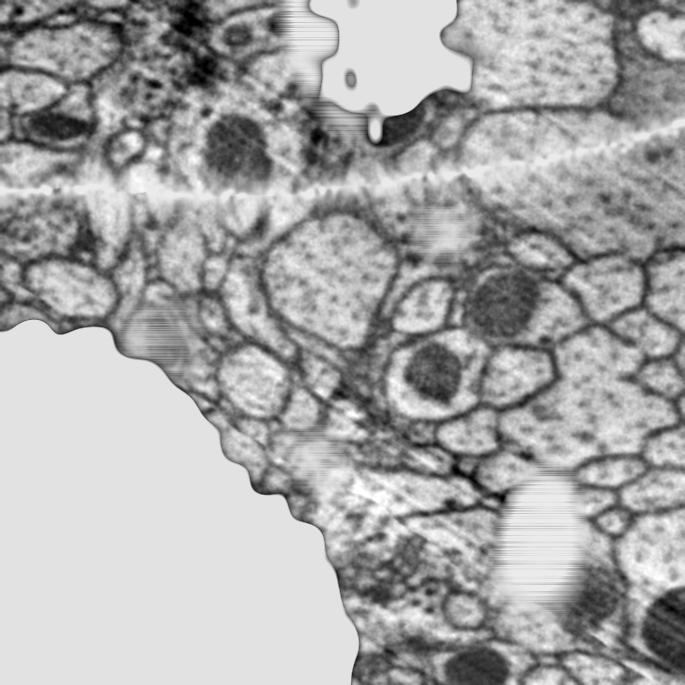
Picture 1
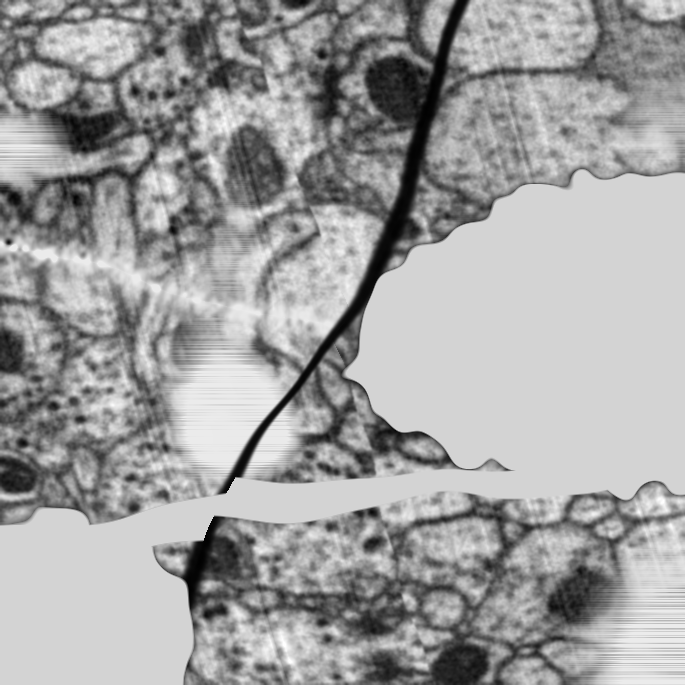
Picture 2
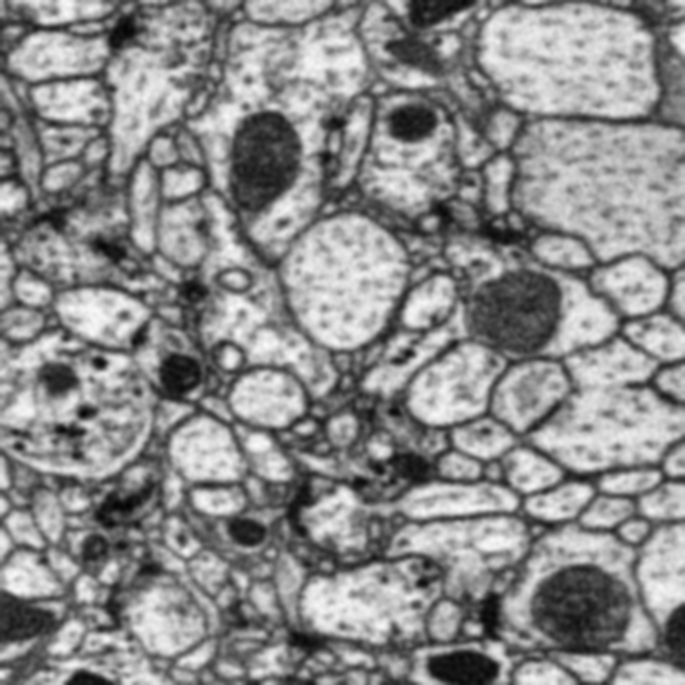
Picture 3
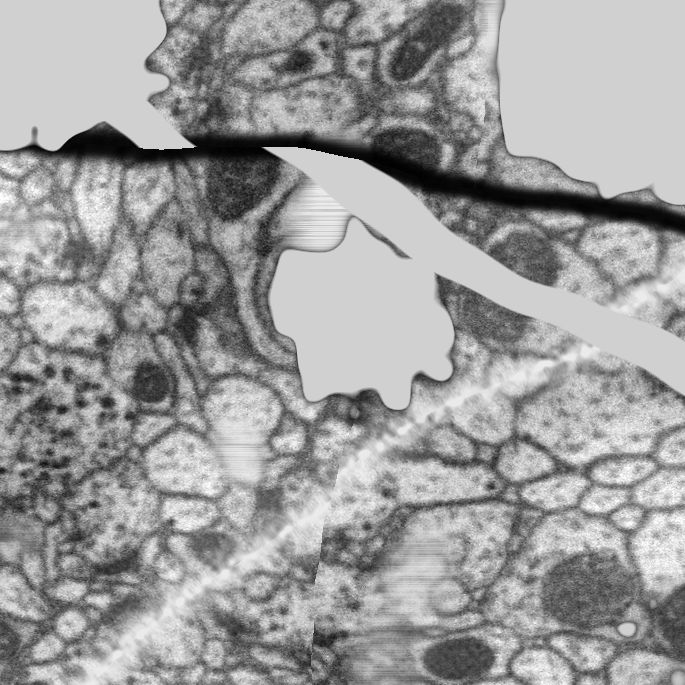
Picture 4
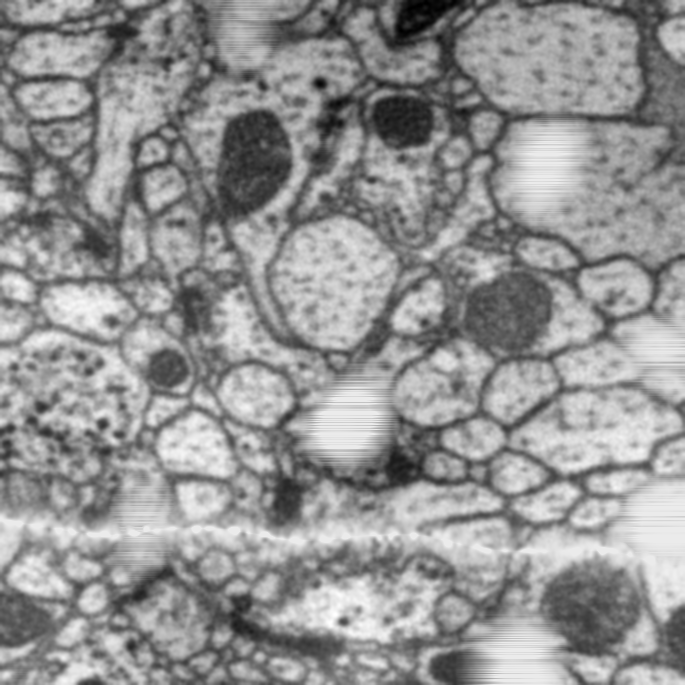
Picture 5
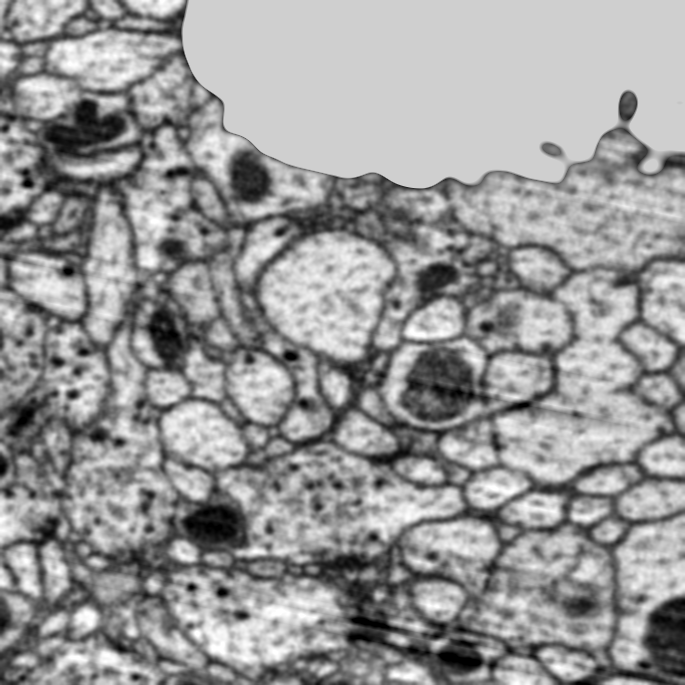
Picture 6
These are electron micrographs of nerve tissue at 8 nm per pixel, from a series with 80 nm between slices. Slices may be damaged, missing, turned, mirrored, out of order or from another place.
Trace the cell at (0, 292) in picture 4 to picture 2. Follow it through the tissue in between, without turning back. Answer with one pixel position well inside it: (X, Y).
(11, 280)

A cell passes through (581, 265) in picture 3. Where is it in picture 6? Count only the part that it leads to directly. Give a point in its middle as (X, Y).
(537, 270)

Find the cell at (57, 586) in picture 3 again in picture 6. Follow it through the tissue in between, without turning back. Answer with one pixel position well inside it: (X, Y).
(23, 558)

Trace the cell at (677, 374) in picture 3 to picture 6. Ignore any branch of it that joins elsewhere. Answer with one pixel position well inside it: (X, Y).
(661, 390)

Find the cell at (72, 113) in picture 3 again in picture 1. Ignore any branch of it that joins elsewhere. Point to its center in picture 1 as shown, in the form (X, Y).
(20, 92)

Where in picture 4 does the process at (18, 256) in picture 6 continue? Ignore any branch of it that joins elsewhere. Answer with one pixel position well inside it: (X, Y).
(63, 316)

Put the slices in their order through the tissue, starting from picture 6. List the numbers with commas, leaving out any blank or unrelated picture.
6, 2, 1, 4, 5, 3

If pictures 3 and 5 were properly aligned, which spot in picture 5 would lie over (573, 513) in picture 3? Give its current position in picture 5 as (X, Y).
(565, 513)

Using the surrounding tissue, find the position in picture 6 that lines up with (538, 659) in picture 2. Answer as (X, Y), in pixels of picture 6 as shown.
(538, 662)

